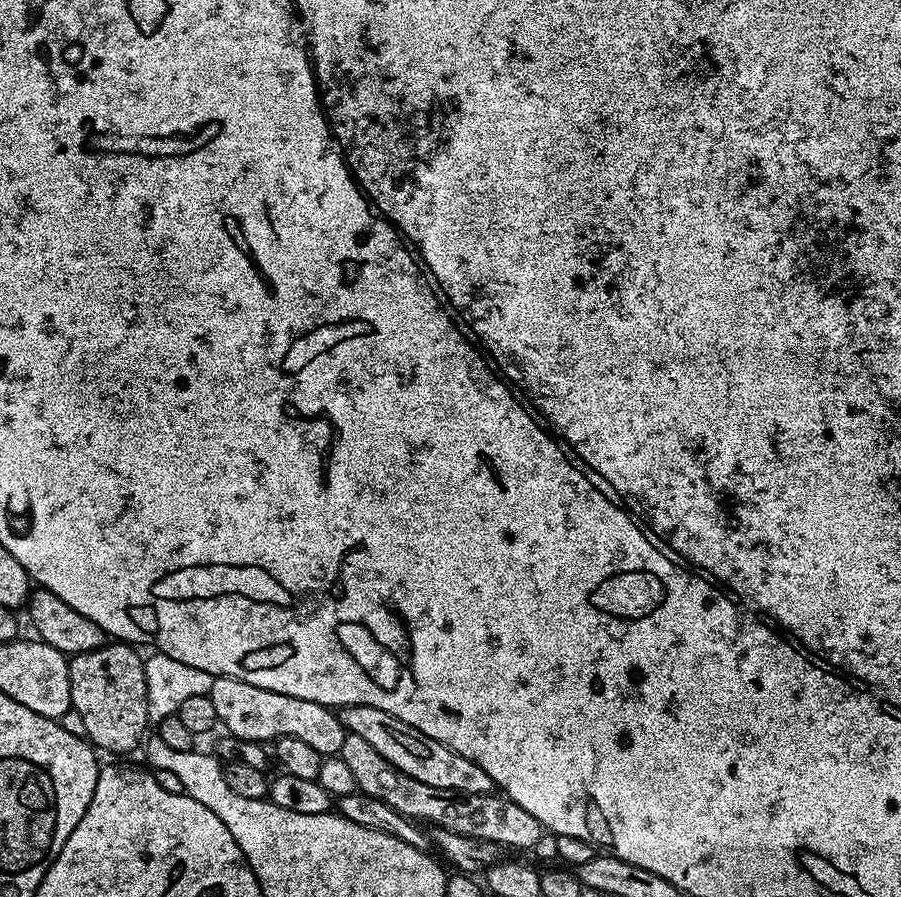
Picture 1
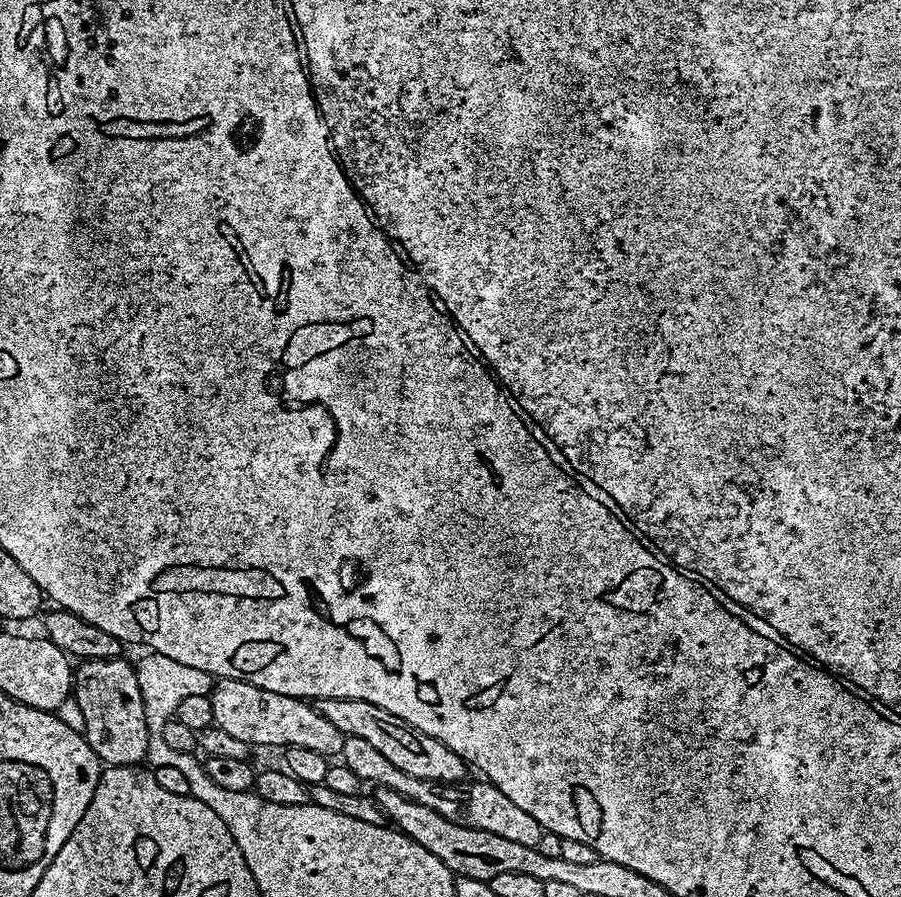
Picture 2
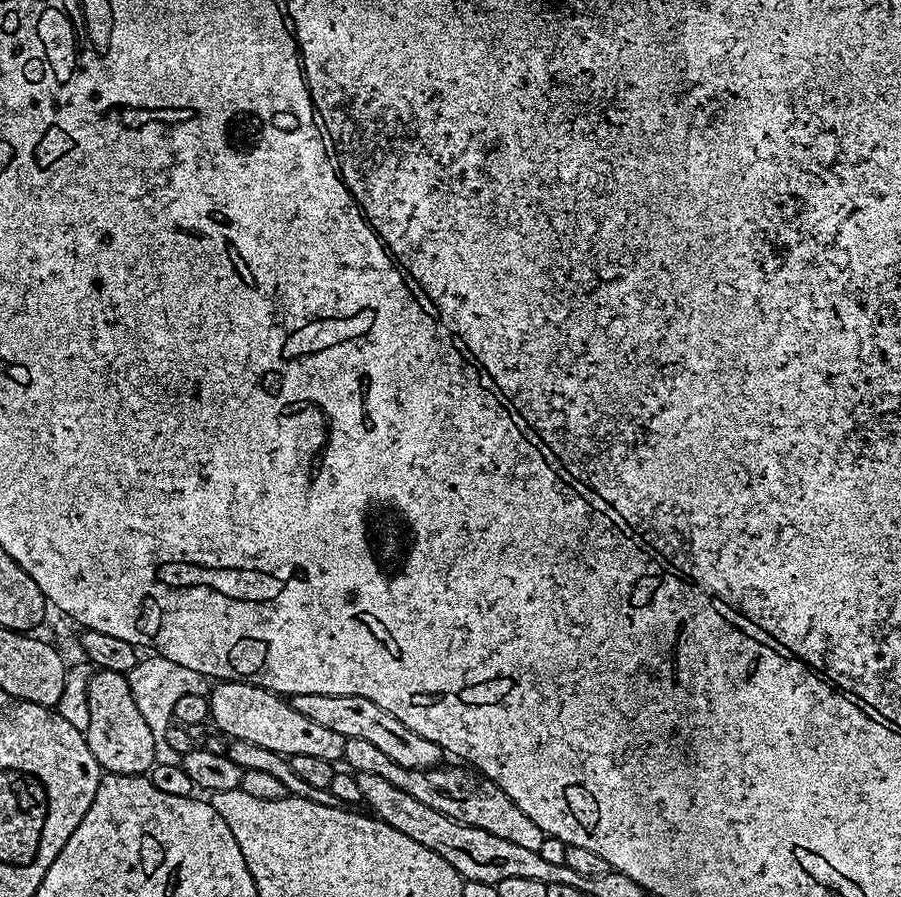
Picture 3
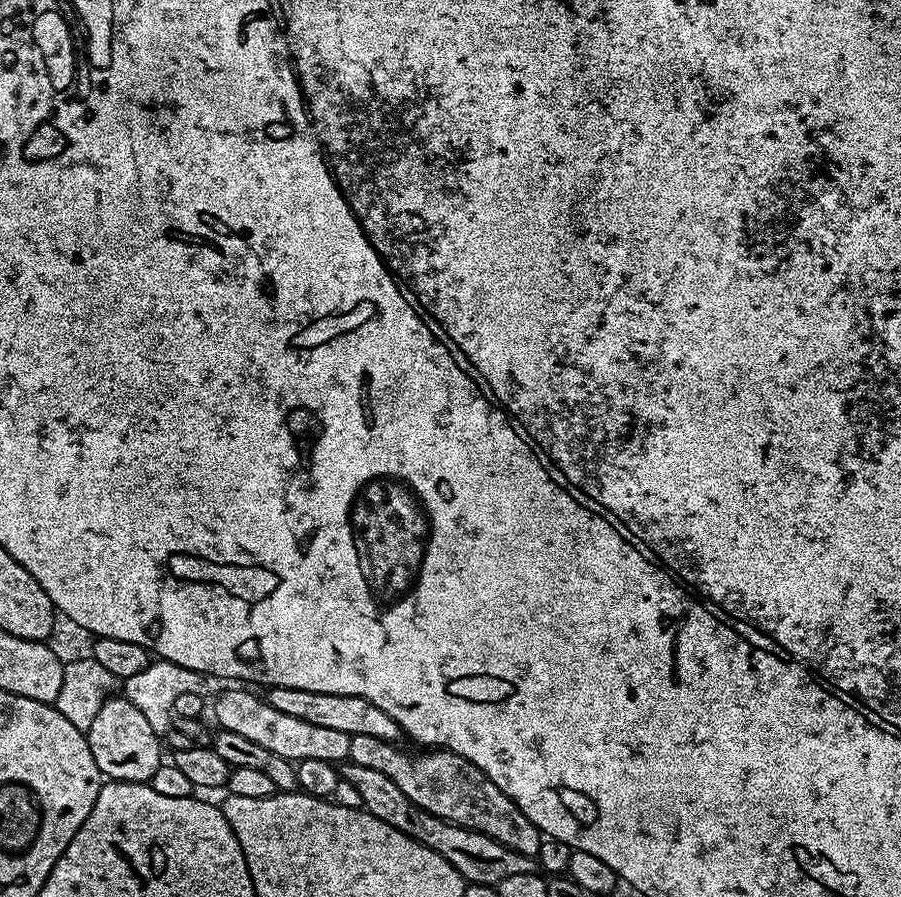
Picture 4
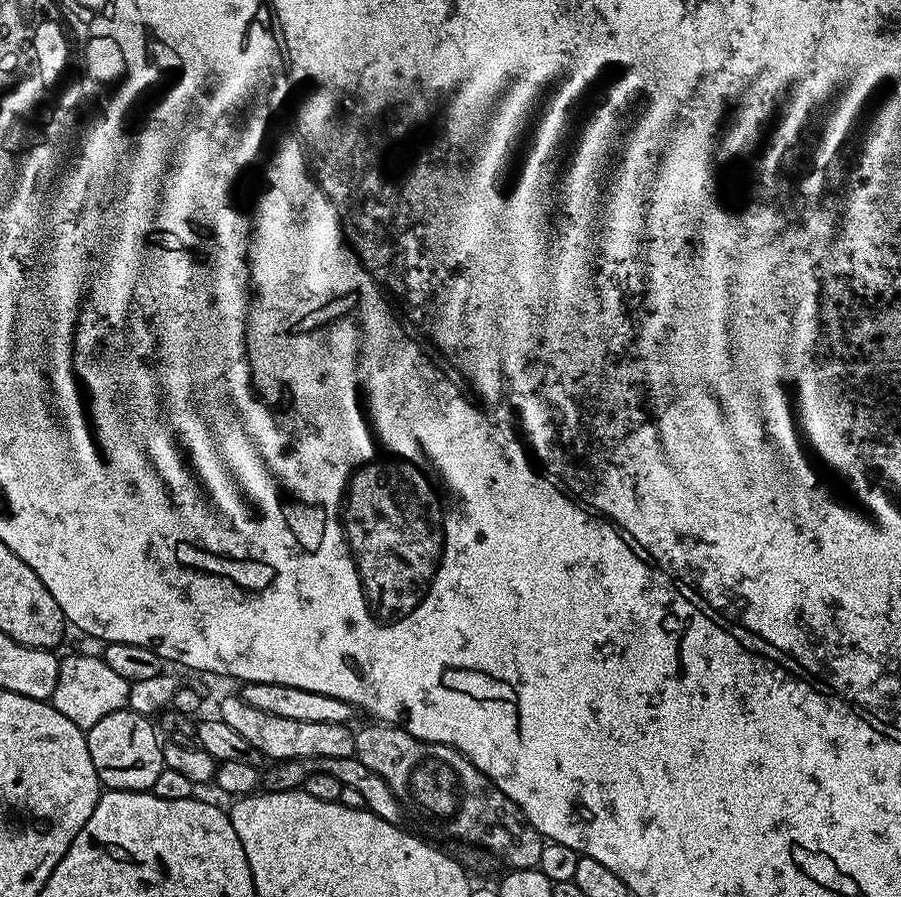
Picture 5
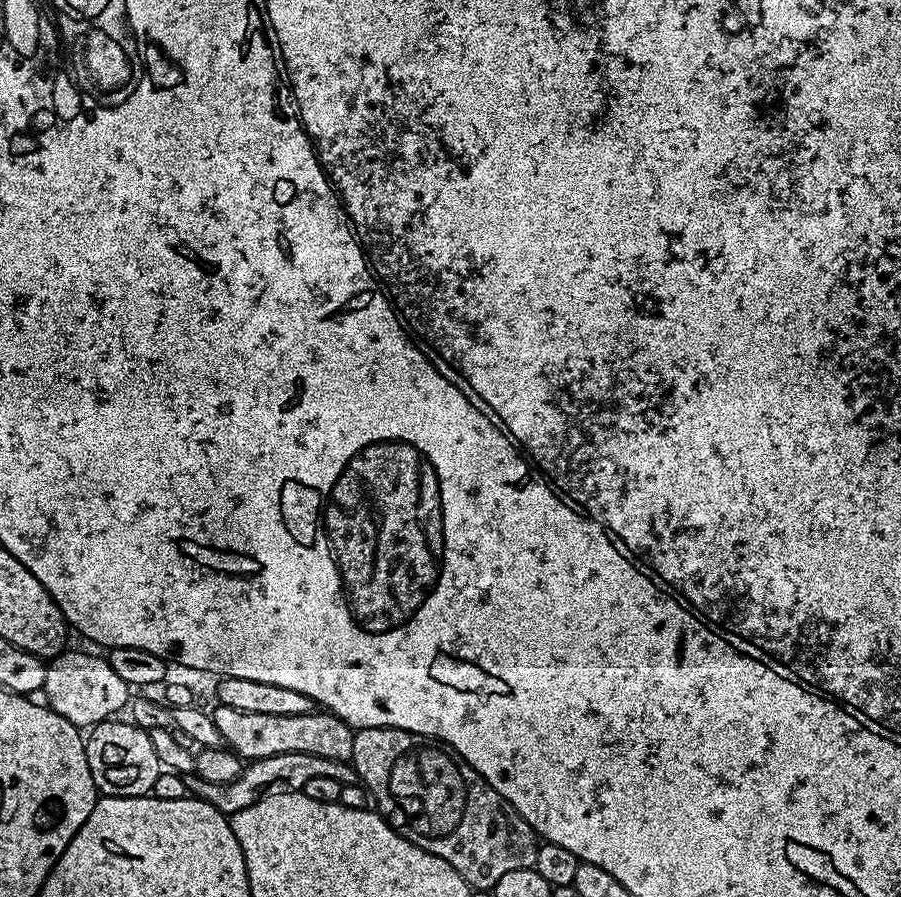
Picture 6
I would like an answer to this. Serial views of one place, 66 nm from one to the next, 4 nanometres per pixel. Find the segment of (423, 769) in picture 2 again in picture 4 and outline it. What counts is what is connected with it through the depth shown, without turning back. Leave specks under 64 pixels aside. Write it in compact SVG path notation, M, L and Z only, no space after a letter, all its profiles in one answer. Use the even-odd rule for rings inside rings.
M272 686L267 689L266 699L274 710L290 714L290 718L302 718L310 726L327 726L330 730L342 730L342 734L353 737L358 734L370 734L370 738L382 738L393 742L399 741L402 729L386 710L378 710L374 702L350 694L322 694L314 690L298 690L290 686Z

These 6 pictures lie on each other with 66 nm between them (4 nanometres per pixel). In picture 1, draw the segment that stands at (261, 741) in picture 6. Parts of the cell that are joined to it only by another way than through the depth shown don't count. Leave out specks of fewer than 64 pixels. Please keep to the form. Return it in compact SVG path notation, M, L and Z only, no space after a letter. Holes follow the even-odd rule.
M218 676L212 681L210 693L214 702L216 719L232 736L240 740L269 740L275 742L286 738L302 738L302 742L314 746L318 754L325 758L339 754L342 750L342 742L345 738L345 730L340 721L339 715L333 709L327 708L324 704L310 702L302 698L294 698L290 694L278 694L274 690L262 690L262 686L250 686L250 682L242 682L238 678L229 676Z

